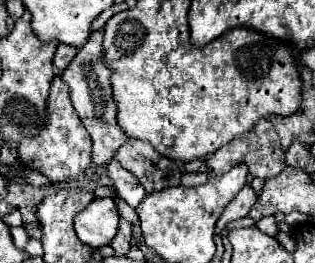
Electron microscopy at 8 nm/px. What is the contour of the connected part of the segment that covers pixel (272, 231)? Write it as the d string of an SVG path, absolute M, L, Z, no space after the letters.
M266 216L262 218L258 224L256 224L264 234L270 234L270 236L276 236L280 230L278 230L278 222L274 216Z

